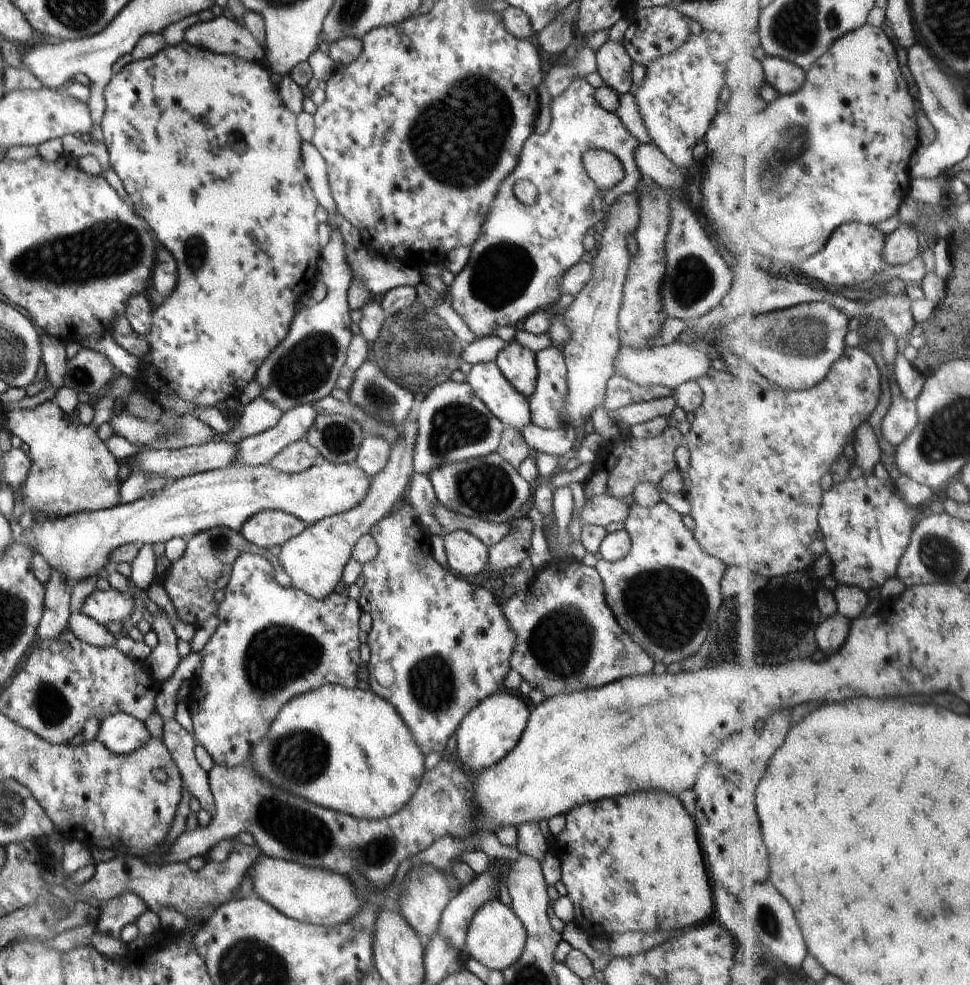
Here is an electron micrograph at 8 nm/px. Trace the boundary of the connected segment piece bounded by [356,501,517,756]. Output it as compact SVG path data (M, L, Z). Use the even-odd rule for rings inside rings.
M400 502L391 514L384 517L378 524L372 527L369 532L370 536L376 541L379 548L379 553L376 555L373 561L363 564L362 576L365 578L364 587L359 592L359 597L356 598L364 612L371 614L373 618L372 629L368 633L367 644L370 647L370 660L367 662L367 669L369 670L369 680L371 691L377 694L380 698L389 702L403 718L404 724L408 727L414 742L420 747L422 754L428 756L430 753L440 753L446 747L446 742L450 740L450 736L457 731L462 719L474 708L477 707L480 702L485 698L491 697L496 693L504 690L504 680L508 671L511 669L509 660L516 646L516 634L513 633L512 627L504 614L500 604L496 602L496 598L488 589L473 585L466 580L461 580L449 571L445 570L443 566L438 564L433 557L430 534L424 530L422 524L416 518L416 514L408 502ZM380 662L386 662L390 664L390 668L394 670L395 680L391 686L384 687L378 683L376 677L374 677L374 670L376 670L376 664Z

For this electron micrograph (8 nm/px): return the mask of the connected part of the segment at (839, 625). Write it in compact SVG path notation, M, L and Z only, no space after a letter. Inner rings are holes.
M840 612L838 615L827 617L822 622L817 630L817 638L827 658L844 648L850 638L852 627L853 621Z

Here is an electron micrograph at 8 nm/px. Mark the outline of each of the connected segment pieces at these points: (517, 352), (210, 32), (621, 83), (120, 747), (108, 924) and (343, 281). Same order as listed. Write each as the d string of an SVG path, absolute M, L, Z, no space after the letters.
M512 340L498 353L494 361L504 378L529 400L537 385L535 353Z
M224 15L211 21L200 21L187 28L183 40L192 46L204 47L218 54L263 61L262 46L250 31Z
M608 41L595 50L597 71L603 84L617 92L618 96L634 89L632 82L633 60L624 45L618 41Z
M126 713L106 716L99 724L96 740L112 754L132 754L150 740L144 723Z
M124 893L122 896L109 900L104 908L100 908L100 916L95 924L95 930L120 939L122 928L130 922L135 923L147 909L147 904L136 894Z
M338 220L331 228L328 244L321 248L332 250L332 286L327 286L327 295L320 302L311 302L295 313L288 336L272 352L256 371L255 380L262 386L266 400L285 413L298 405L307 405L327 397L336 386L340 370L344 368L347 352L354 336L350 331L349 302L347 292L353 281L353 272L345 251L346 244L340 232Z

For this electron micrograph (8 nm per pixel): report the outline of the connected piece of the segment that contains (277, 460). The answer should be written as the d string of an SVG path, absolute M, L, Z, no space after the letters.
M307 440L296 441L285 446L273 459L270 465L277 471L286 474L304 472L320 465L325 458L308 444Z

